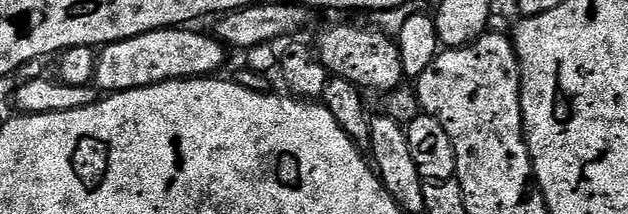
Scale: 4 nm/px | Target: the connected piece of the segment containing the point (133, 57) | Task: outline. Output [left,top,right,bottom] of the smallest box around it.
[93,27,226,94]

